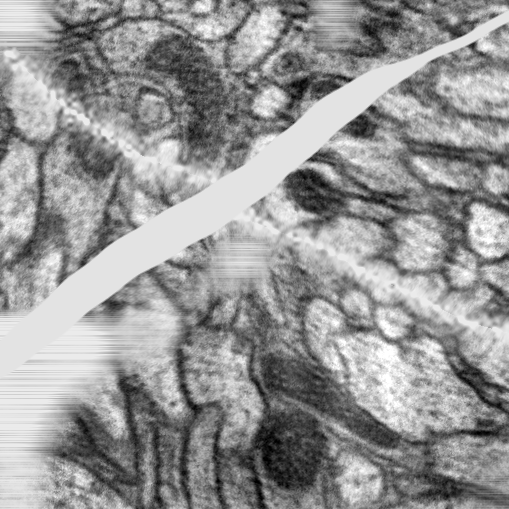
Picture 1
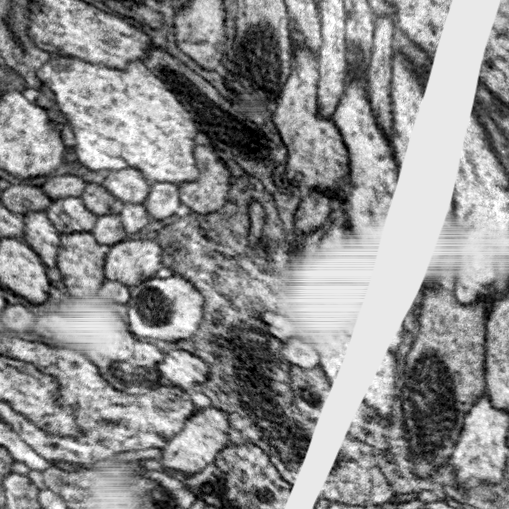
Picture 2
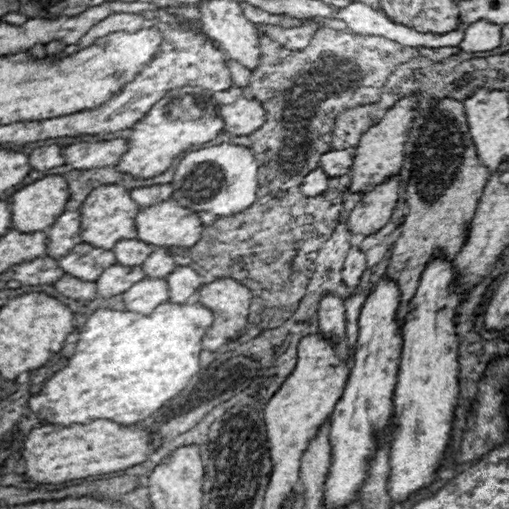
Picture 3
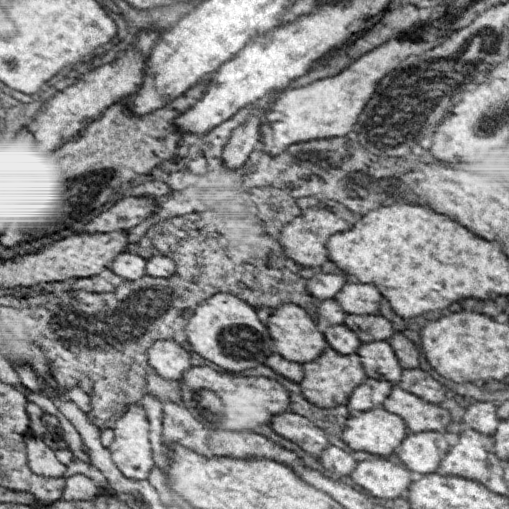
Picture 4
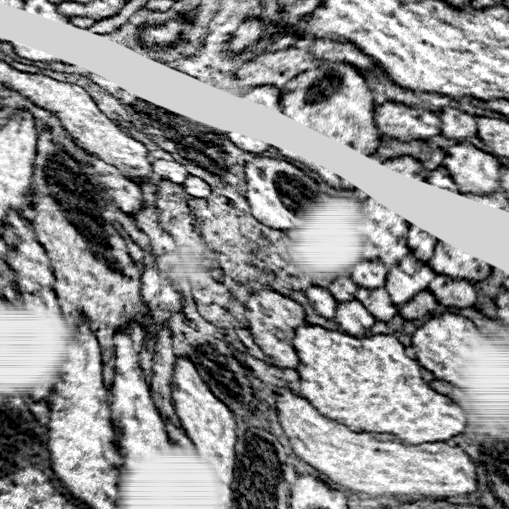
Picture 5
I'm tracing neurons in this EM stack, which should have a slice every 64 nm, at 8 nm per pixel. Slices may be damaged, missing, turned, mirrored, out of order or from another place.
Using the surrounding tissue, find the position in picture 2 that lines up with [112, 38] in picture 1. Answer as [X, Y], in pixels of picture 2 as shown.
[370, 491]

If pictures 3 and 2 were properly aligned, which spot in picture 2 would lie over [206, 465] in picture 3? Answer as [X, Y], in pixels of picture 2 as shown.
[225, 47]

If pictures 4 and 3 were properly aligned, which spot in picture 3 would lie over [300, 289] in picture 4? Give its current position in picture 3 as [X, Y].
[203, 259]

